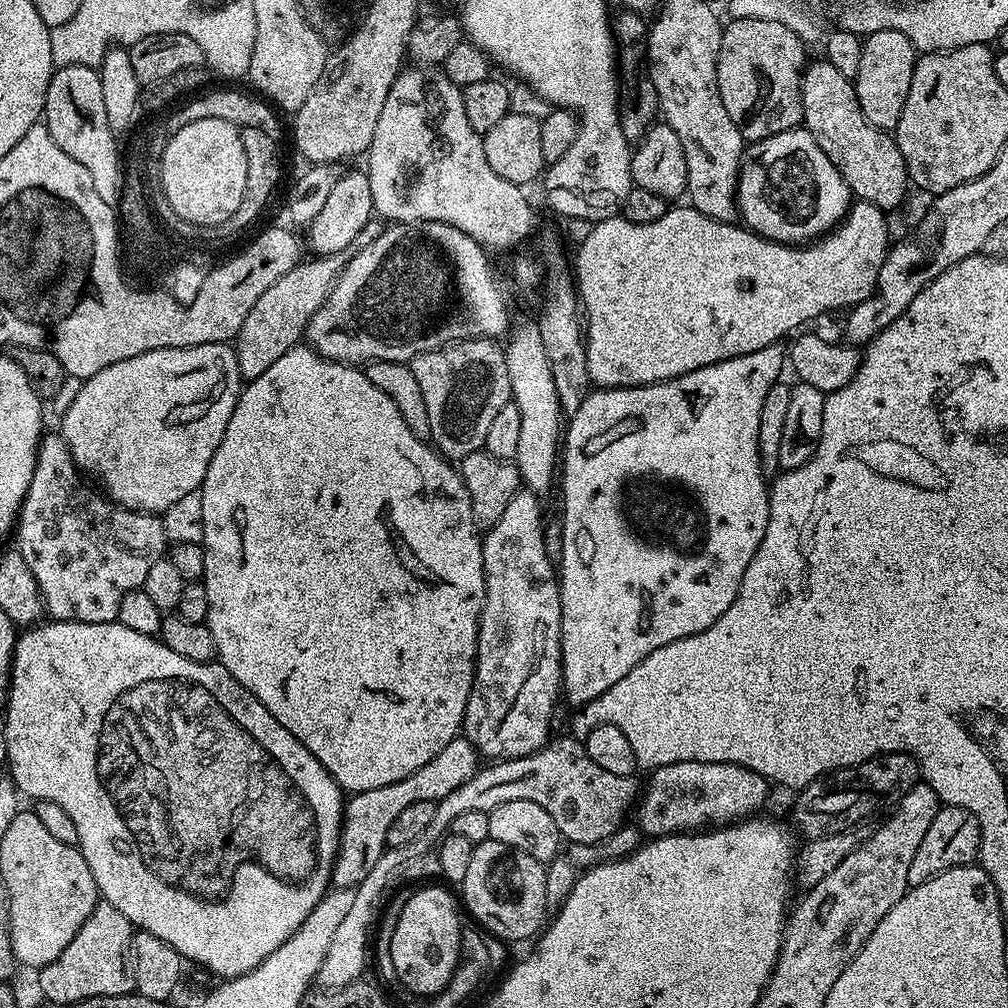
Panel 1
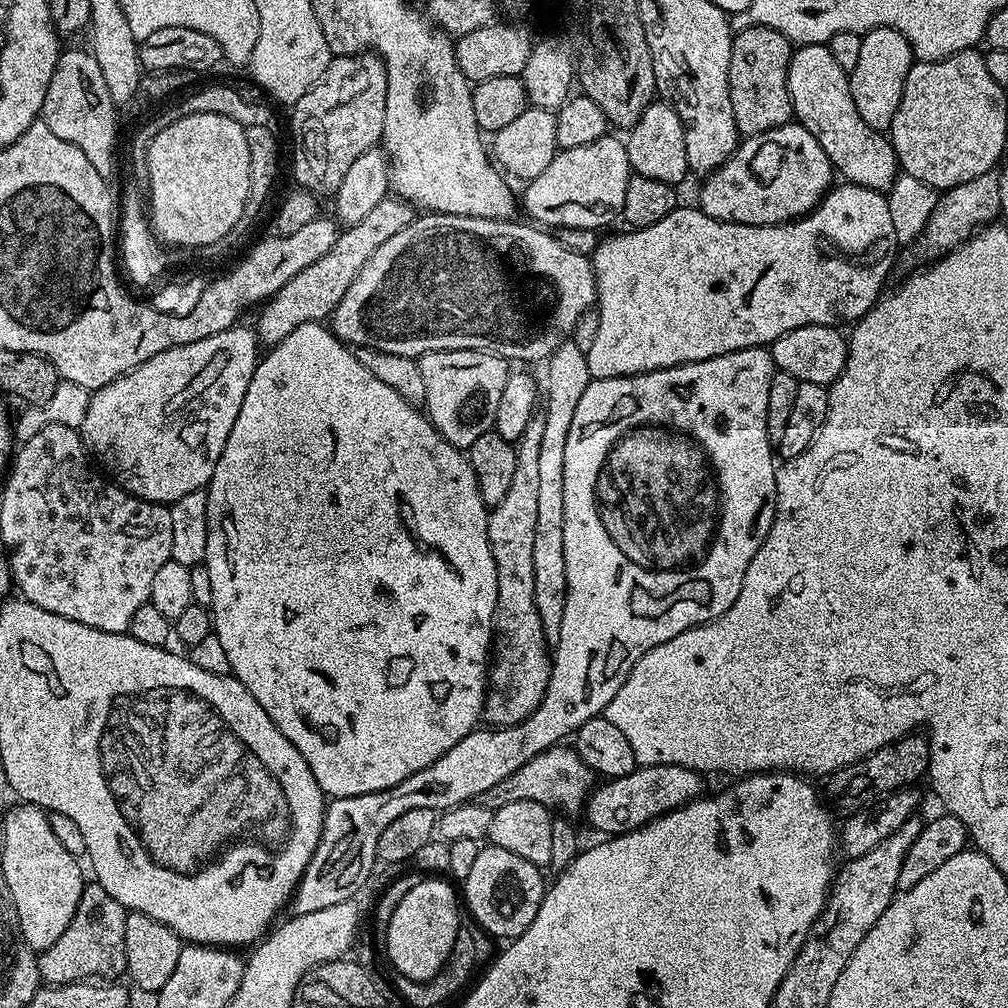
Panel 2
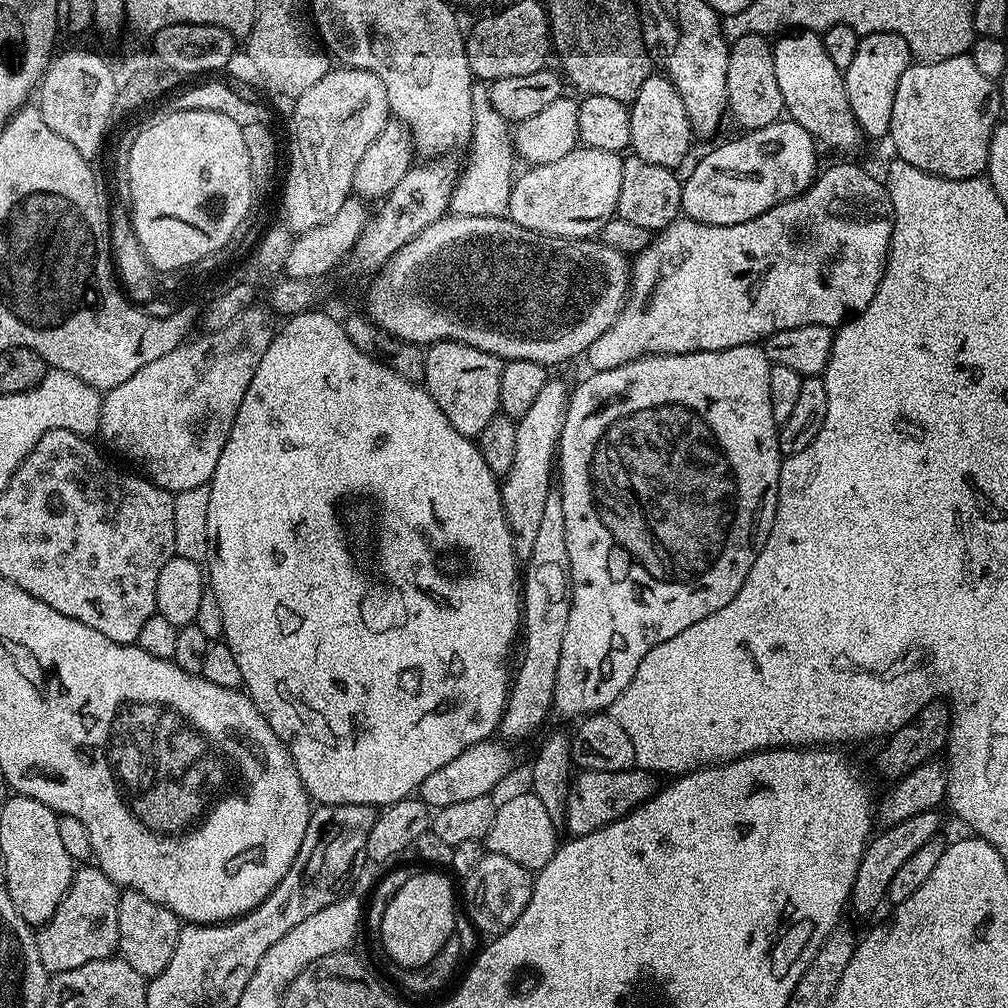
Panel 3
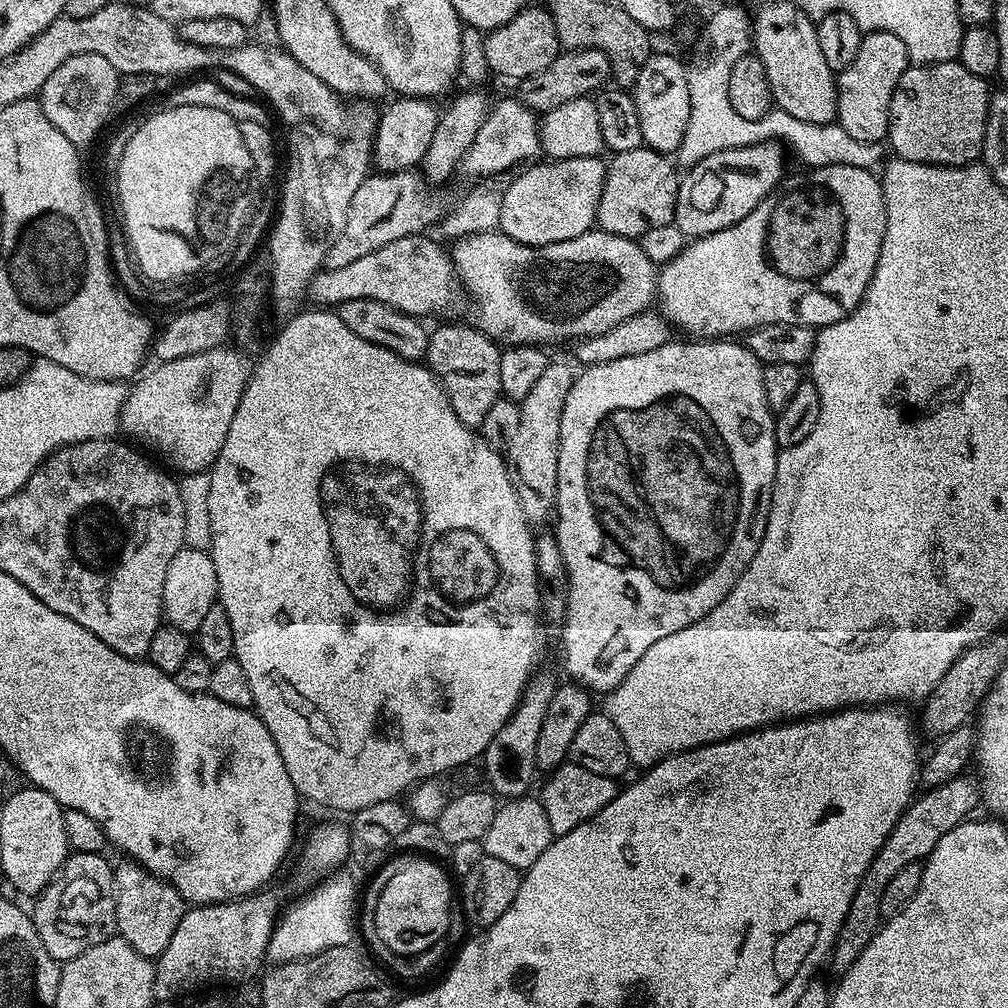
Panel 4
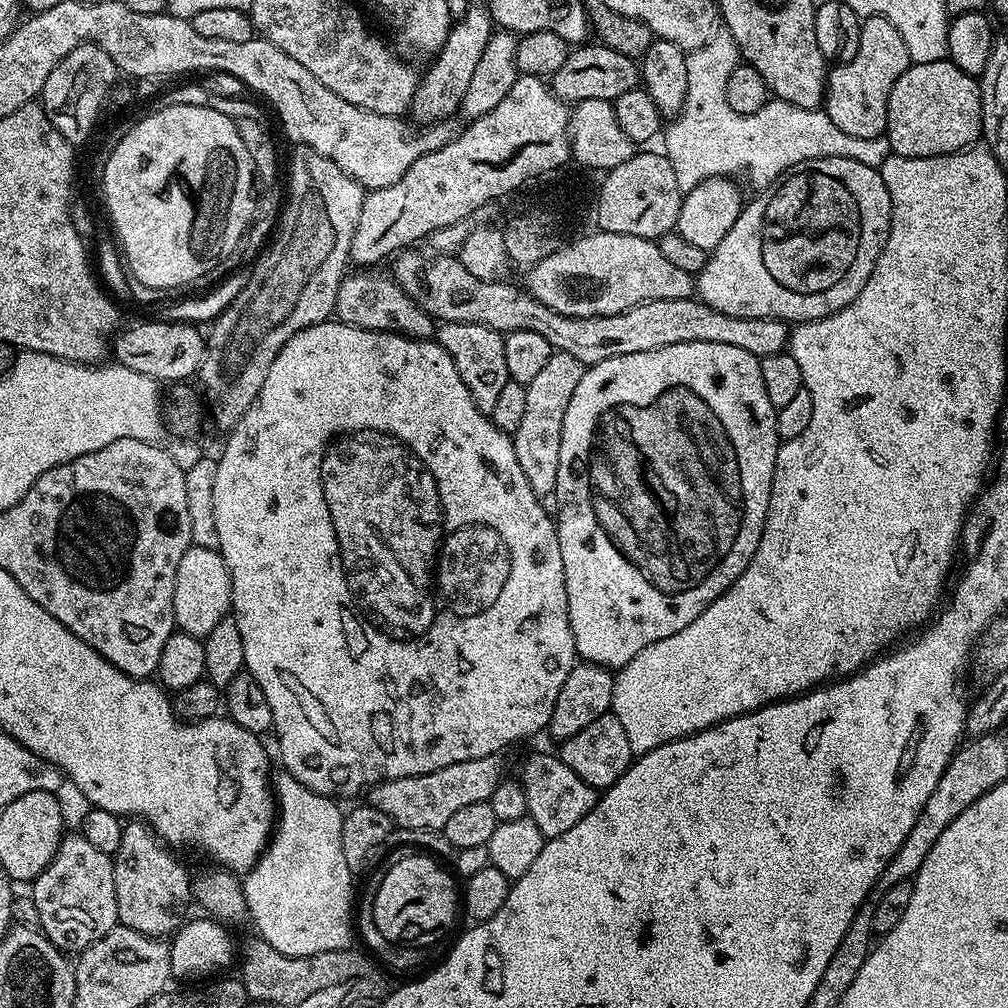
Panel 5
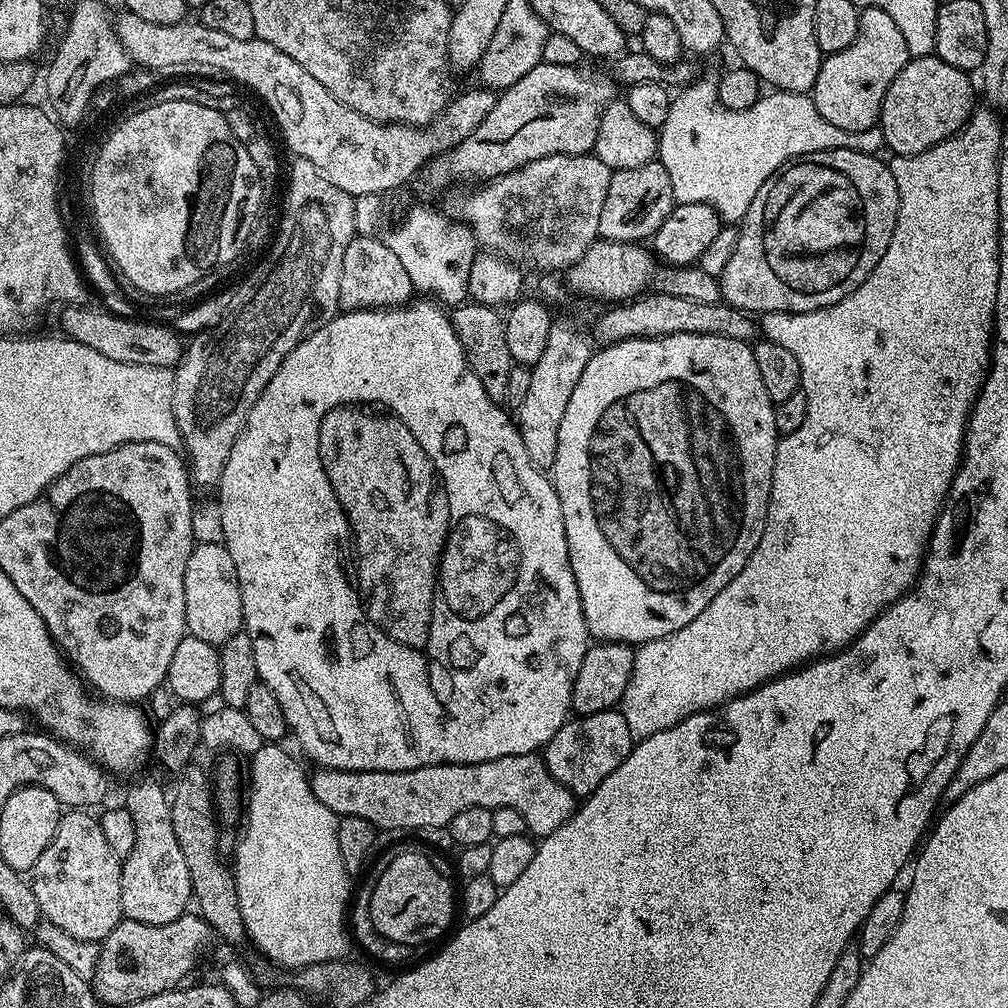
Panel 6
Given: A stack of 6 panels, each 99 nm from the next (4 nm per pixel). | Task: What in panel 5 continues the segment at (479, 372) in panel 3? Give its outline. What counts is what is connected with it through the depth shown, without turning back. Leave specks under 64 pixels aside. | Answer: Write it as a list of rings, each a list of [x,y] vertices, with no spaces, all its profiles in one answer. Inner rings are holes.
[[[450,322],[441,323],[435,329],[434,339],[437,344],[444,347],[446,354],[450,354],[462,382],[466,382],[480,411],[485,414],[491,413],[494,402],[502,391],[502,386],[506,386],[509,379],[506,370],[504,336],[490,330],[490,326],[482,326],[474,322]]]

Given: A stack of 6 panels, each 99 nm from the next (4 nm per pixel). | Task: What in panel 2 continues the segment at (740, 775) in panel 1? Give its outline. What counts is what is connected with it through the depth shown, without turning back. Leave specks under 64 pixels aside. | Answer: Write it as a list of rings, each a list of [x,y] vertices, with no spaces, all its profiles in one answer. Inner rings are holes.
[[[645,764],[637,766],[630,774],[625,776],[614,776],[597,783],[588,796],[586,813],[588,820],[608,836],[621,836],[624,832],[633,832],[635,828],[640,828],[656,816],[664,816],[668,812],[673,812],[676,808],[682,808],[692,800],[700,799],[705,791],[701,773],[686,766],[674,766],[673,764]]]

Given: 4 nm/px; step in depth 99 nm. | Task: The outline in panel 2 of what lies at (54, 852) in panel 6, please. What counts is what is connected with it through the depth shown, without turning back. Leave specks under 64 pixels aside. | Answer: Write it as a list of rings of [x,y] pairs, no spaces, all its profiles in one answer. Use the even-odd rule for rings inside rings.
[[[95,882],[85,883],[84,893],[62,938],[39,953],[40,979],[45,985],[76,984],[93,978],[120,978],[126,972],[126,918],[128,912]]]

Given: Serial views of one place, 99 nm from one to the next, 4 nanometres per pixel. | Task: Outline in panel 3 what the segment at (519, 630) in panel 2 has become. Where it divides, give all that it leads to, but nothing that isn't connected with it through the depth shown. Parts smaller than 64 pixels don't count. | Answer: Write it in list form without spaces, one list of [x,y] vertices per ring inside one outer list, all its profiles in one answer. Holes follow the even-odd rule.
[[[550,378],[542,386],[541,392],[534,397],[530,410],[526,410],[526,414],[516,420],[514,462],[510,462],[510,470],[502,478],[500,497],[504,517],[509,530],[512,531],[512,546],[520,558],[527,558],[530,546],[534,546],[534,538],[542,519],[542,506],[554,486],[554,459],[558,452],[564,415],[568,413],[569,395],[568,386],[565,387],[563,382],[556,378]]]

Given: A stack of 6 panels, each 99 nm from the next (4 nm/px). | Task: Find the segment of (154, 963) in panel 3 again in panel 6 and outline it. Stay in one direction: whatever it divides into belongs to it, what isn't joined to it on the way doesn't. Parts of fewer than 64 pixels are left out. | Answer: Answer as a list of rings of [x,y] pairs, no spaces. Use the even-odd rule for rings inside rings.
[[[139,776],[122,800],[134,818],[134,850],[126,854],[120,866],[122,916],[146,926],[166,926],[166,922],[185,915],[193,903],[190,866],[186,866],[186,854],[182,854],[174,834],[169,793],[154,777]]]

